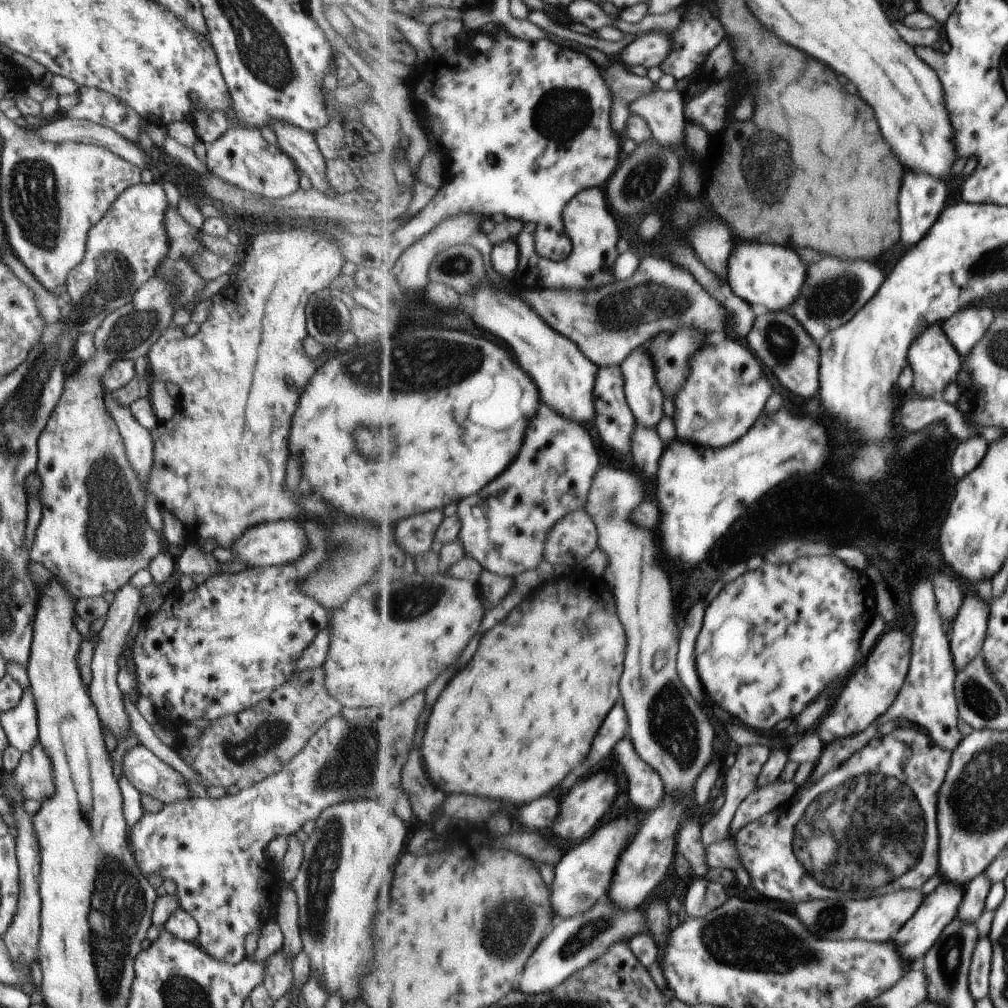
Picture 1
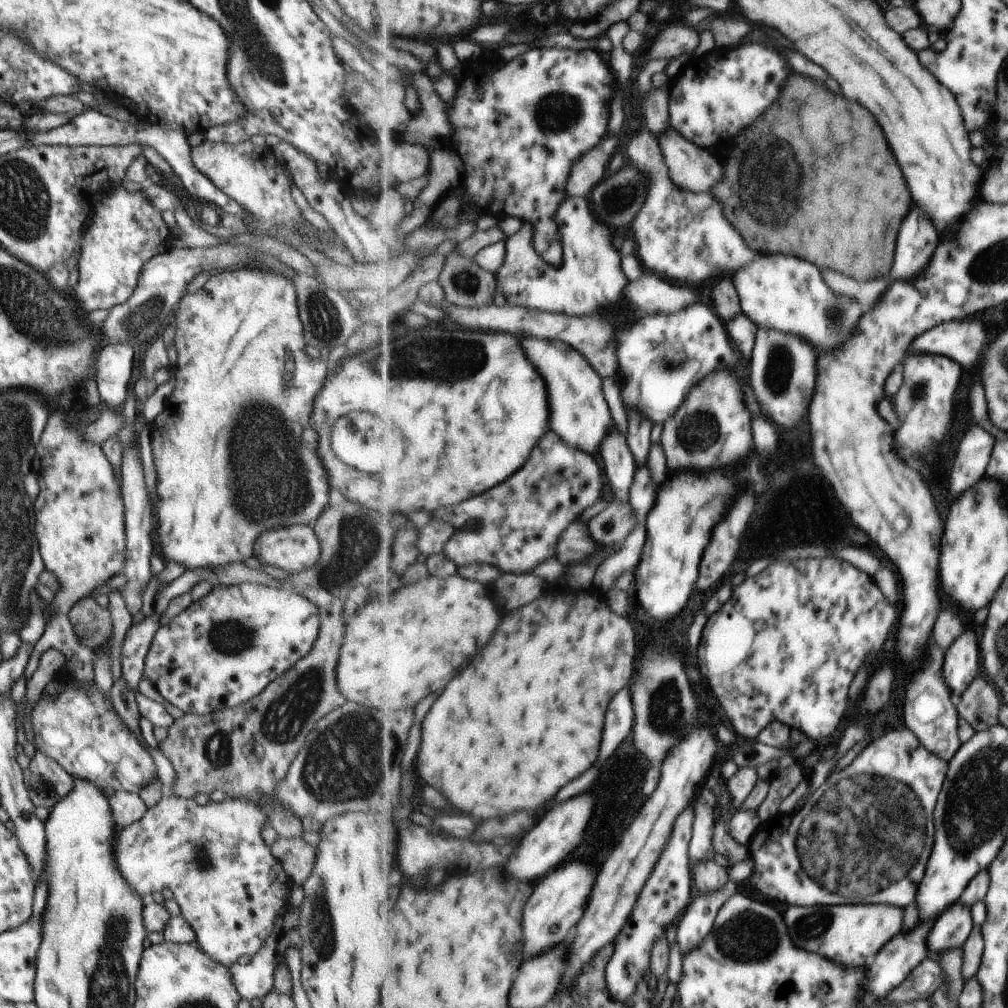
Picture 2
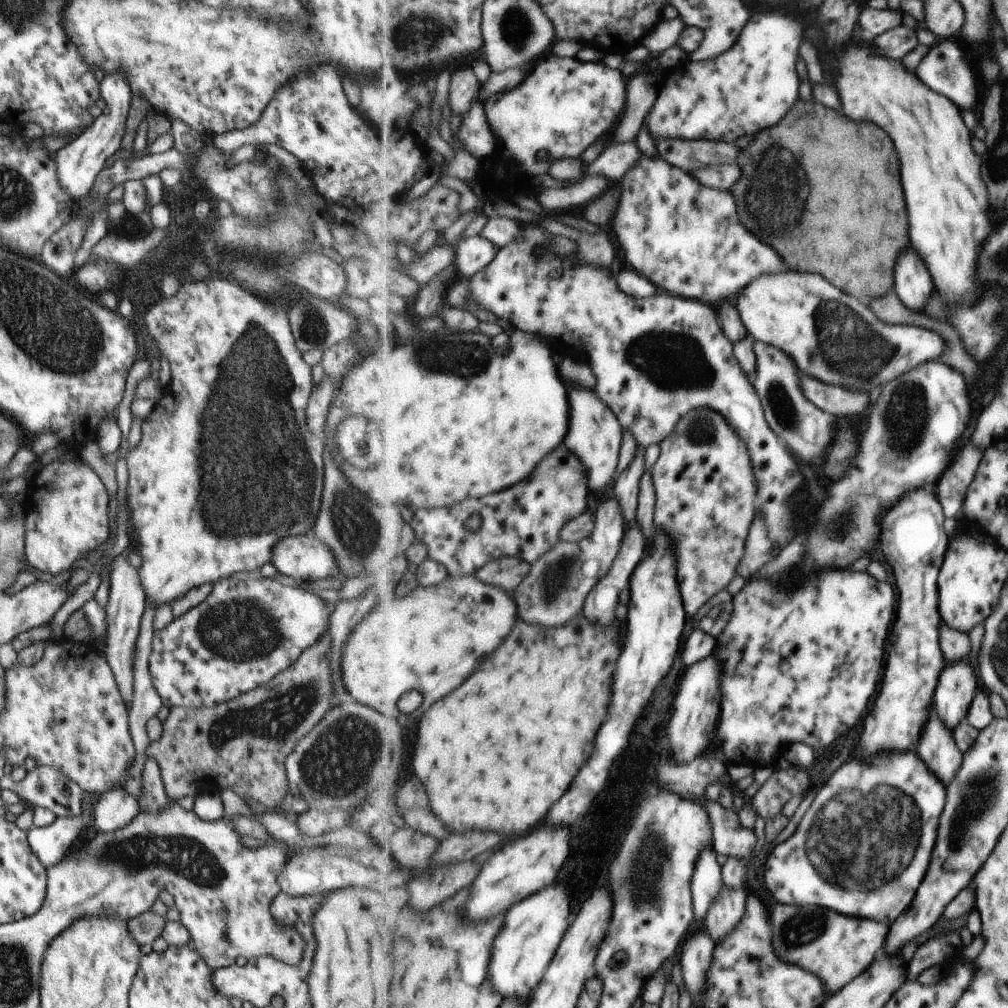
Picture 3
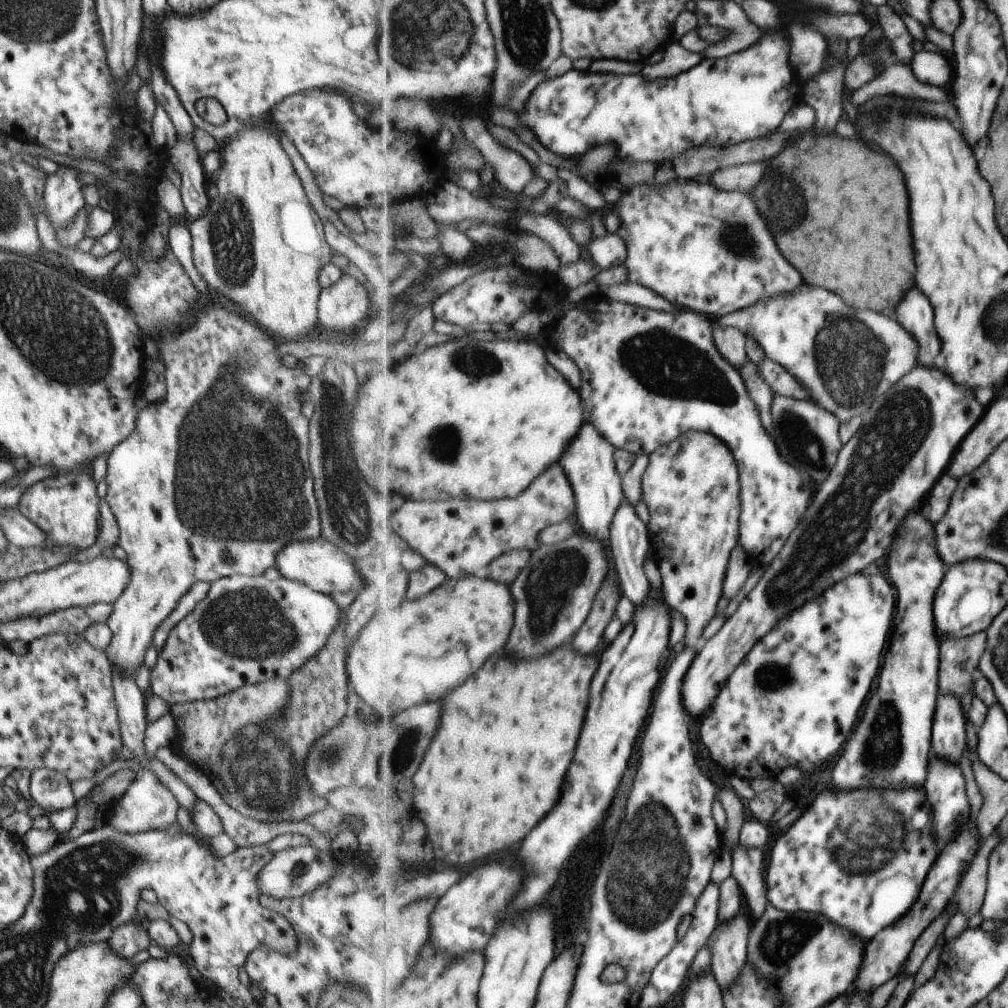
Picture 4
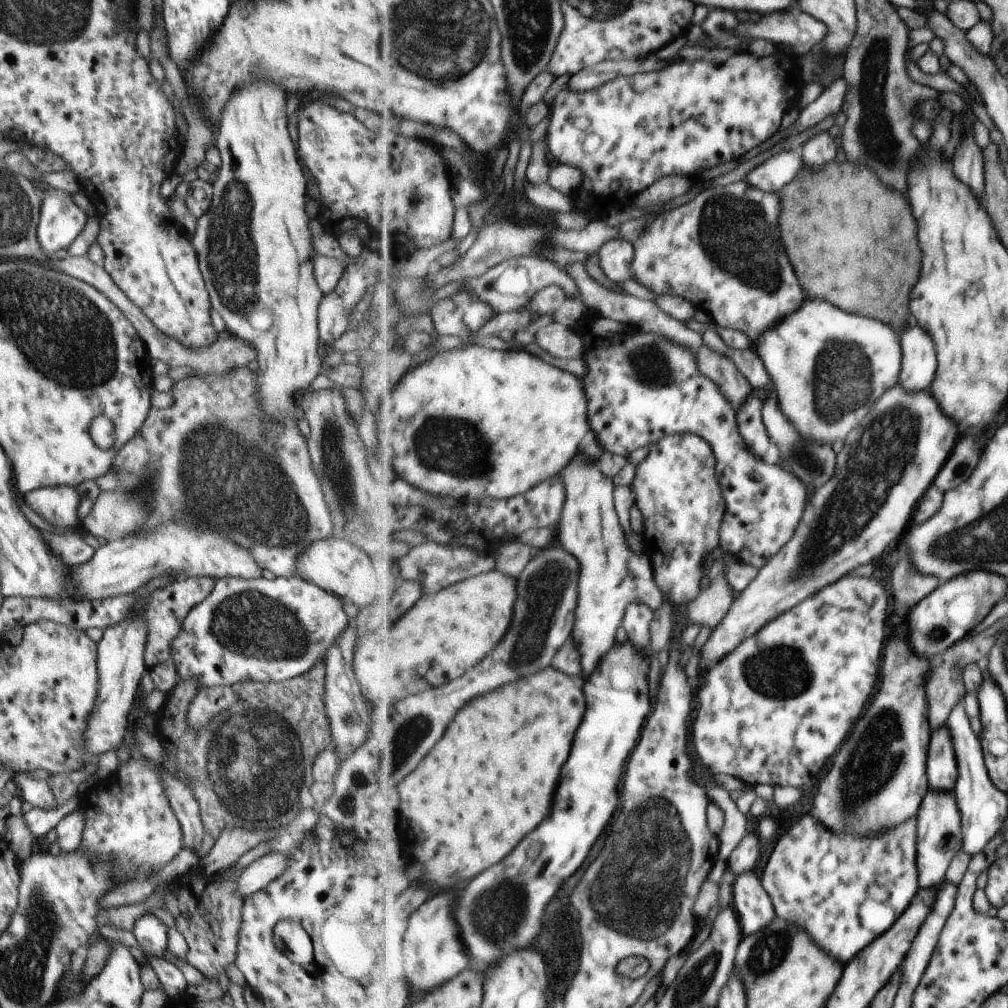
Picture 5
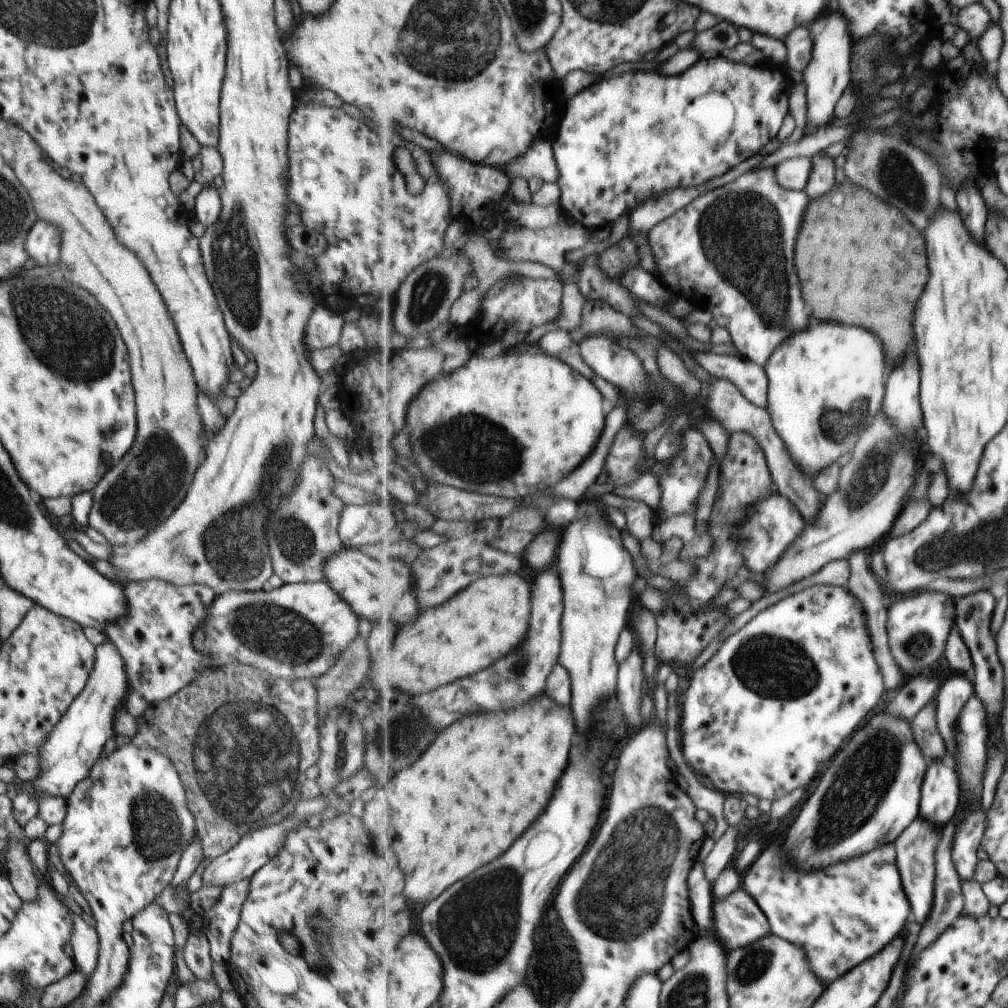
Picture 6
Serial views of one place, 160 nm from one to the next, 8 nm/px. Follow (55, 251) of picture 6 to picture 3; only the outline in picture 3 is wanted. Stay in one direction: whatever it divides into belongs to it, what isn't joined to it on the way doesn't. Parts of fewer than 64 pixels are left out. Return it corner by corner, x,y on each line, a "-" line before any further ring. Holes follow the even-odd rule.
121,73
105,75
98,82
100,98
104,104
91,124
85,127
70,143
54,153
56,175
62,189
70,196
70,201
79,203
82,196
92,188
97,173
104,167
105,160
120,148
120,140
125,132
125,121
132,96
125,77

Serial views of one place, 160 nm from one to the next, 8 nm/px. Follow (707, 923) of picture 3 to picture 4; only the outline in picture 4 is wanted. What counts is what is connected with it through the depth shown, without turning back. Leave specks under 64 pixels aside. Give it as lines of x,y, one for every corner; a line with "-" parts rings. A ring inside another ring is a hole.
742,906
739,916
735,916
735,920
731,920
731,922
717,925
715,932
707,942
707,947
709,947
712,954
712,970
723,992
733,983
736,984
736,978
743,971
744,964
748,960
749,932
751,932
751,922
749,922
749,918
747,918

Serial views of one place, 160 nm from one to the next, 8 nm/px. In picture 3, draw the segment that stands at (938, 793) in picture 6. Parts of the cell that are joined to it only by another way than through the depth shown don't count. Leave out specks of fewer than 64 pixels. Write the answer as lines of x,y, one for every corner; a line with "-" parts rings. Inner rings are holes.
967,658
947,663
936,686
933,708
955,730
966,719
977,692
977,676

